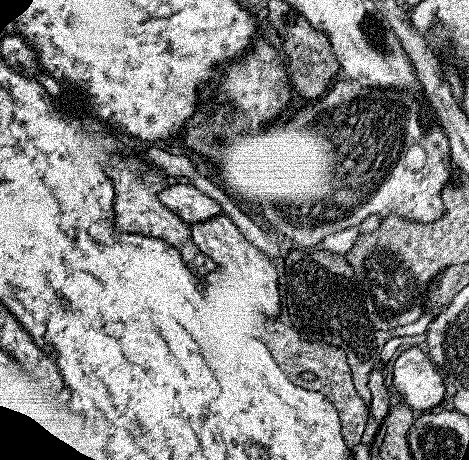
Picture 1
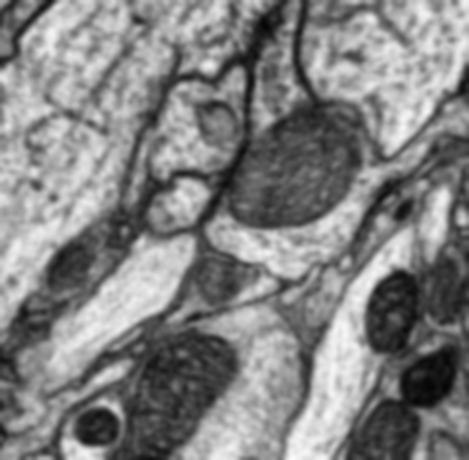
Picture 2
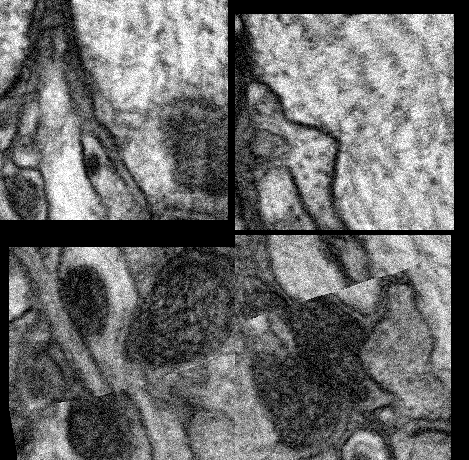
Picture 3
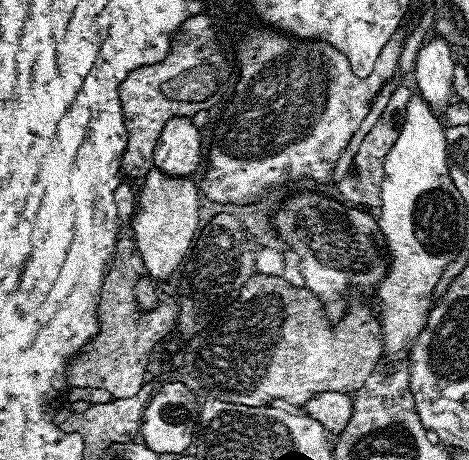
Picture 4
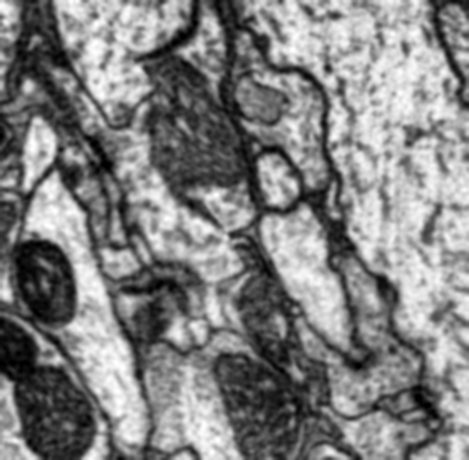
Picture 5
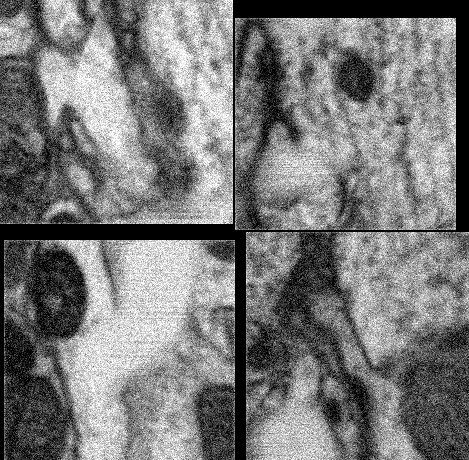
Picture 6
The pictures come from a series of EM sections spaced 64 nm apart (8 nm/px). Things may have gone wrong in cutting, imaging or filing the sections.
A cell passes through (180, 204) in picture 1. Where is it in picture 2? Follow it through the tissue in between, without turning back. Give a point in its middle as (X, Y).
(177, 206)

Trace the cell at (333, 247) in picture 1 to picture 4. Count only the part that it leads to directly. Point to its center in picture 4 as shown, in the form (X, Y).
(270, 262)

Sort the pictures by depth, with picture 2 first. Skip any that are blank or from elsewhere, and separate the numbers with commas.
2, 6, 5, 4, 3, 1

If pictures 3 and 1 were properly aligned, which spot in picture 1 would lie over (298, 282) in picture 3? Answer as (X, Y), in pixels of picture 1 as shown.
(263, 275)

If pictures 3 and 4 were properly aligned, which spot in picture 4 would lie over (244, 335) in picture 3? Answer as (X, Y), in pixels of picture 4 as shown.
(281, 278)

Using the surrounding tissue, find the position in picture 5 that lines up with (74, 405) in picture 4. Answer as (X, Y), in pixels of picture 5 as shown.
(408, 412)

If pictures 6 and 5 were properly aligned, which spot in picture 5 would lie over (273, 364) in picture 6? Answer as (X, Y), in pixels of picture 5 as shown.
(8, 144)

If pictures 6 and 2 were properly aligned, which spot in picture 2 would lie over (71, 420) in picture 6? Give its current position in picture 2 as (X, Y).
(347, 440)

